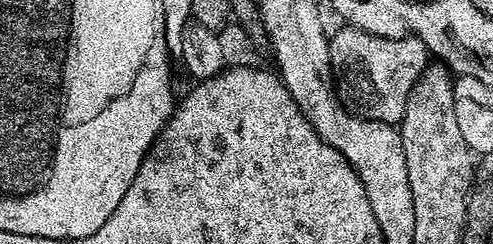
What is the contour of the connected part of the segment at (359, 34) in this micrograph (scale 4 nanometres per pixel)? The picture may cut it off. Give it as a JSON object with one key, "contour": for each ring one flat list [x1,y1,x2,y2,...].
{"contour":[[342,26,329,41,331,69,337,83,346,87,345,99,353,105,357,115,397,125,405,114,405,104,414,84,428,65,427,57,422,57,424,47,417,36,382,38,362,29]]}

